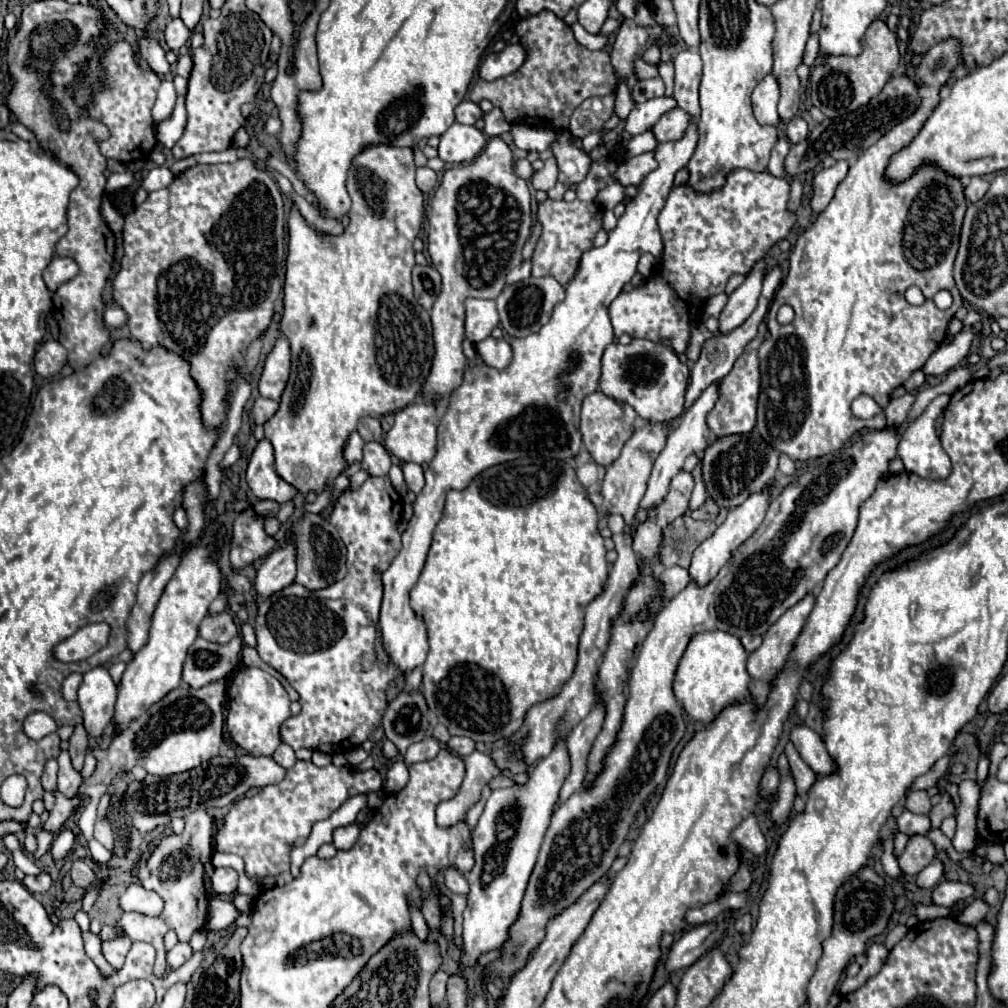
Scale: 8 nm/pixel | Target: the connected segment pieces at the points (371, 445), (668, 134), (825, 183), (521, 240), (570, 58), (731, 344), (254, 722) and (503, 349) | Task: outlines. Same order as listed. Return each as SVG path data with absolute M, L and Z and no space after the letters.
M367 442L363 448L363 468L371 476L385 476L391 468L391 456L379 442Z
M669 110L665 112L657 126L653 126L653 134L657 142L667 142L667 140L679 140L687 128L689 116L683 110Z
M839 160L833 168L823 168L819 174L815 174L815 180L813 180L813 200L811 200L811 210L813 214L821 214L827 204L831 202L835 190L837 190L837 184L847 176L847 170L849 170L849 164L845 160Z
M491 138L487 148L481 152L481 156L477 156L471 164L467 166L455 166L455 168L449 168L445 170L443 174L443 180L439 184L439 188L435 190L433 198L431 198L431 216L429 216L429 236L427 236L427 250L429 250L429 256L431 256L431 262L433 266L439 270L439 274L443 276L443 286L441 286L441 294L437 298L437 302L433 304L433 310L431 310L431 322L433 322L433 340L435 340L435 358L433 358L433 368L431 368L431 374L423 386L423 394L425 394L425 400L441 400L445 396L449 396L457 386L459 386L459 380L463 380L463 372L465 372L465 354L463 354L463 348L461 348L461 342L463 342L463 324L465 324L465 306L463 302L467 298L497 298L501 294L501 290L505 288L505 276L521 264L523 256L521 256L521 250L523 250L523 244L527 242L531 234L531 210L529 210L529 188L527 188L527 182L523 178L519 178L515 172L513 172L513 156L511 156L511 150L509 146L501 140L501 138Z
M539 12L521 20L515 32L527 52L523 66L517 72L493 82L477 80L469 92L469 98L475 104L489 100L493 106L501 108L505 120L511 124L549 126L553 132L565 132L573 110L583 100L591 96L615 94L617 78L613 74L609 54L605 50L589 52L575 40L571 28L553 12Z
M775 266L775 268L771 268L771 270L767 272L767 276L765 276L763 292L761 292L761 296L759 296L759 302L757 302L757 308L753 310L753 314L751 314L741 326L737 326L735 330L731 330L727 336L725 336L725 334L715 334L715 336L711 336L711 338L705 340L703 350L701 350L701 356L699 356L699 360L695 362L693 370L691 370L691 384L689 384L687 394L685 394L685 410L691 408L691 404L701 396L701 392L703 392L705 388L709 388L711 384L719 382L721 378L725 378L725 376L731 372L735 360L743 354L743 348L747 346L747 342L755 338L757 328L759 328L759 324L763 322L763 318L765 318L765 314L767 314L767 308L769 308L769 304L771 304L771 300L773 300L773 296L775 296L775 290L779 288L779 284L781 284L781 268Z
M239 666L233 672L231 688L229 688L227 730L229 730L231 738L241 748L245 748L249 754L271 756L277 750L277 746L283 742L279 730L281 730L283 722L291 716L289 704L291 704L291 700L277 678L273 678L271 674L267 674L259 668Z
M485 338L475 344L479 356L485 360L485 364L491 364L493 368L507 368L511 362L511 346L503 338Z

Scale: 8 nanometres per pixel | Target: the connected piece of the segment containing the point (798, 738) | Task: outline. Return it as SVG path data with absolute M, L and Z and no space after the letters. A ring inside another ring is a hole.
M797 726L791 732L791 742L797 746L801 758L813 768L817 776L829 776L837 770L835 760L829 756L823 738L807 726Z

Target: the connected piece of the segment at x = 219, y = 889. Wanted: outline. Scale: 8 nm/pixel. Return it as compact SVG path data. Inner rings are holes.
M215 868L211 886L217 894L233 894L237 890L237 872L233 868Z

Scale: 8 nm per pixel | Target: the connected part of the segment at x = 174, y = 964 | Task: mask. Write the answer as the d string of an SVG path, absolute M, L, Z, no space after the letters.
M179 942L171 952L167 952L167 964L171 968L179 968L179 966L183 966L191 958L191 954L193 954L191 946L185 944L185 942Z

